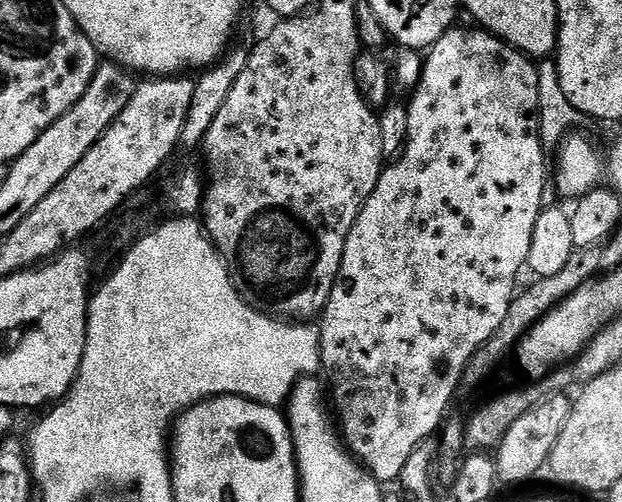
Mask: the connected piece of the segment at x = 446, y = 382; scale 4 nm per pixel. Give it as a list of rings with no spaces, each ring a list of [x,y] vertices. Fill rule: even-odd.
[[[455,26],[425,53],[422,76],[412,90],[411,96],[414,97],[408,100],[406,109],[408,118],[406,148],[397,160],[383,167],[376,190],[368,198],[368,202],[364,202],[348,234],[338,280],[334,283],[332,294],[320,317],[322,368],[327,371],[325,379],[332,393],[332,404],[336,409],[336,420],[340,425],[341,435],[344,437],[347,449],[383,486],[389,486],[393,480],[394,483],[401,481],[402,471],[412,450],[427,443],[431,439],[430,435],[434,431],[435,435],[443,427],[447,419],[446,411],[449,410],[450,403],[458,392],[458,384],[463,383],[462,375],[472,354],[476,354],[476,350],[480,350],[480,346],[484,346],[488,338],[496,334],[500,322],[504,322],[504,317],[508,315],[508,306],[516,295],[514,283],[518,280],[518,271],[521,268],[525,269],[530,259],[532,230],[536,226],[536,218],[544,211],[541,196],[548,185],[548,168],[546,172],[547,153],[538,134],[539,65],[531,57],[516,51],[512,45],[505,44],[499,36],[494,36],[485,30],[477,31],[469,32],[466,28]]]

